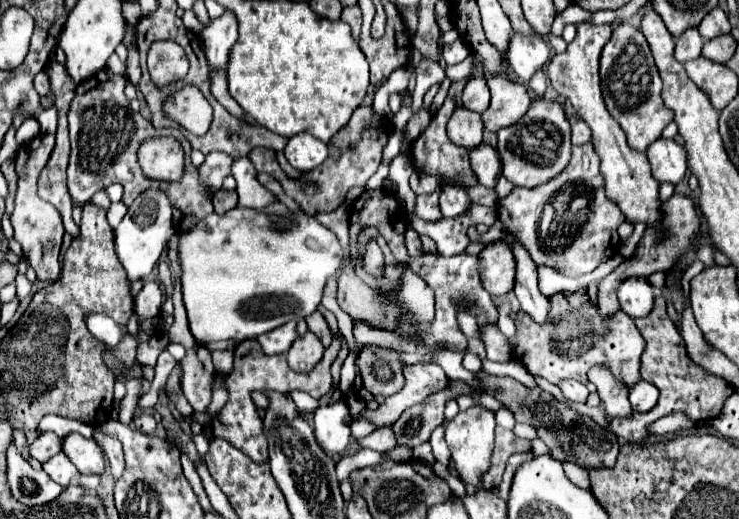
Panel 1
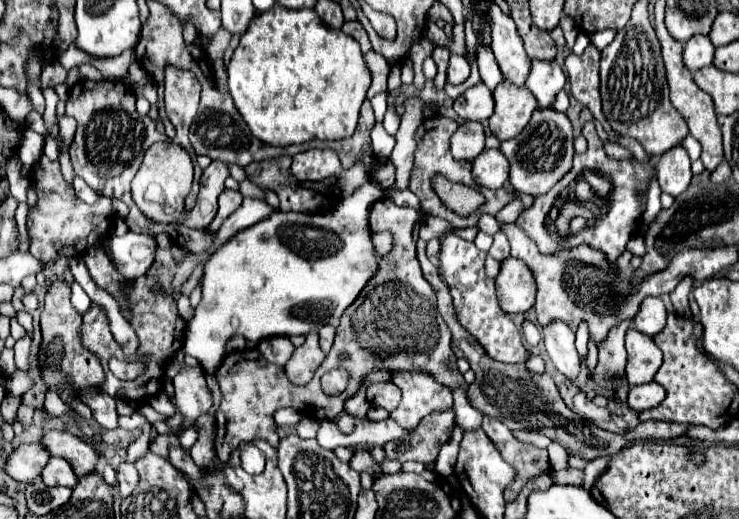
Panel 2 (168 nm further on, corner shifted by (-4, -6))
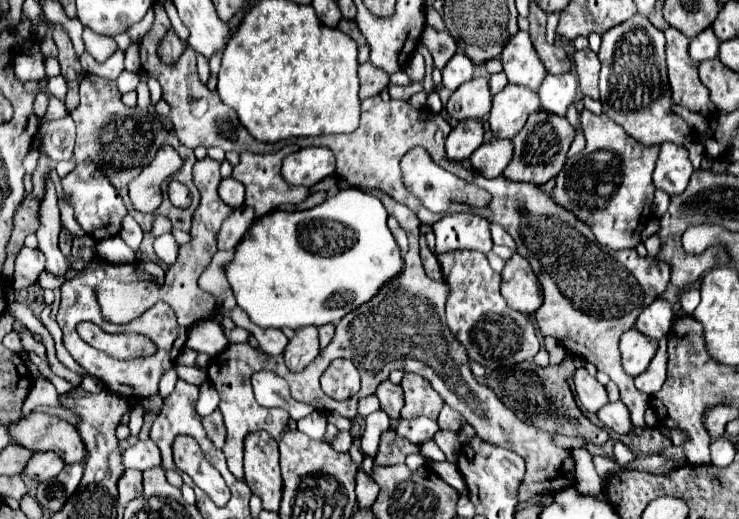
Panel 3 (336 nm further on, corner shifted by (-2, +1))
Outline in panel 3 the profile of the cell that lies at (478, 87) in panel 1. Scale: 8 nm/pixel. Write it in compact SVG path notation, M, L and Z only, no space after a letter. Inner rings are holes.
M472 78L464 86L452 92L446 110L452 118L464 120L464 118L482 118L492 108L492 94L488 86L488 78Z

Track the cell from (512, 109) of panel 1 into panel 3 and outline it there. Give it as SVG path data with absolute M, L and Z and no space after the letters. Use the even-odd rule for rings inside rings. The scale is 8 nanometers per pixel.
M508 84L504 90L494 94L490 128L496 138L512 138L526 124L526 118L540 110L538 94L530 88Z

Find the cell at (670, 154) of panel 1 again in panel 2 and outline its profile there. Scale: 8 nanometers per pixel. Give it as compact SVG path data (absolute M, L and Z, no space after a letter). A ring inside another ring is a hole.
M672 147L670 151L666 151L656 165L656 179L658 185L664 193L678 197L680 193L684 193L690 185L692 179L692 169L690 169L690 157L686 153L686 149Z

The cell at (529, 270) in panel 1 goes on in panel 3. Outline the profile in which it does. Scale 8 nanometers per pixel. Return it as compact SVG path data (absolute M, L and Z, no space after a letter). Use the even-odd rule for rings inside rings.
M578 366L574 370L572 382L574 382L574 388L576 388L578 400L582 402L582 406L588 412L594 414L598 408L602 408L608 402L608 396L606 396L604 386L598 384L598 380L594 376L590 376L584 366Z

